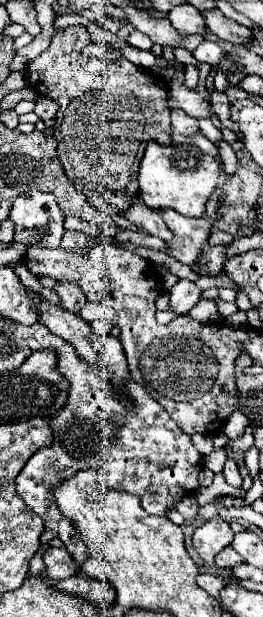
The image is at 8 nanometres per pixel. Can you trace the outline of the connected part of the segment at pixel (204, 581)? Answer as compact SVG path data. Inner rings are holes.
M198 574L196 580L198 580L198 584L200 584L210 596L214 596L214 598L218 598L218 592L224 588L222 578L212 576L212 574Z

